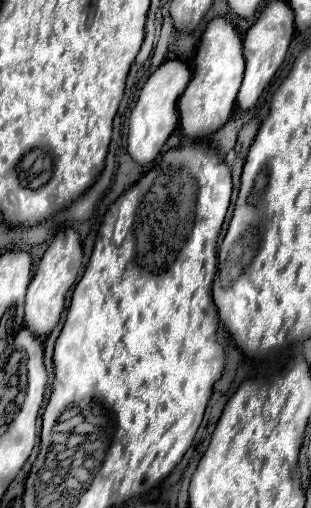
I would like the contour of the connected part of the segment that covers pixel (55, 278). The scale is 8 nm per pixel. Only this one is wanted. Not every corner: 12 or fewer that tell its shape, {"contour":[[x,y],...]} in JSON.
{"contour":[[76,230],[48,244],[26,292],[26,326],[48,336],[82,266]]}

